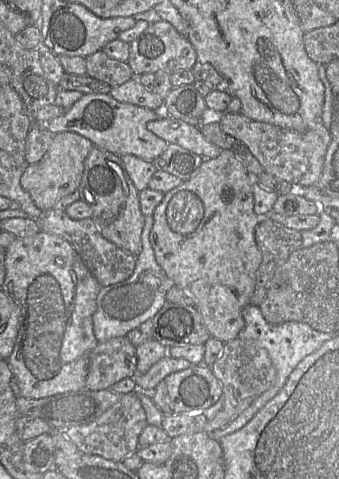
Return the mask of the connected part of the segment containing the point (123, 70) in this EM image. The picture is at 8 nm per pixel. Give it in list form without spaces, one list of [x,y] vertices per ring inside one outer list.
[[[99,50],[86,59],[87,75],[110,85],[119,86],[134,78],[130,65],[127,62],[113,59]]]

